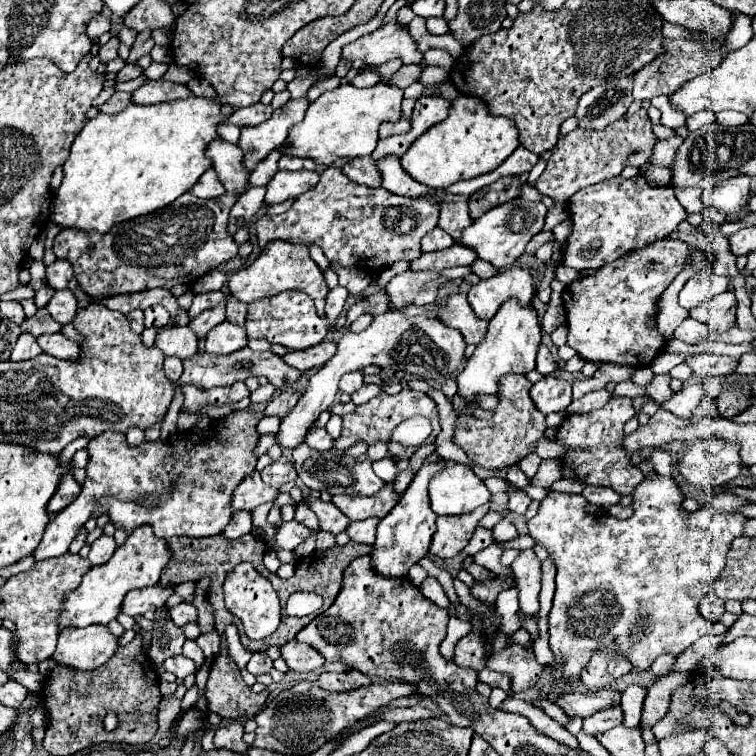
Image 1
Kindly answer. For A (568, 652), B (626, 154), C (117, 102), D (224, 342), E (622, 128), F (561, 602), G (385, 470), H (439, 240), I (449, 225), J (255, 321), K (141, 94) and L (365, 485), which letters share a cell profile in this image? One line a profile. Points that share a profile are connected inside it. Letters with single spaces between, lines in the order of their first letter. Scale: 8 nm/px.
A F
B E
C
D
G
H
I
J
K
L

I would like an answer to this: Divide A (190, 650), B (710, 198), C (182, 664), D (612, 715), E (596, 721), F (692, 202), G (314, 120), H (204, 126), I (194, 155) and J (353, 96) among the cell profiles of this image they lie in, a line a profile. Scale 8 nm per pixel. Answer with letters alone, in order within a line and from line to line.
A
B
C
D E
F
G J
H I

